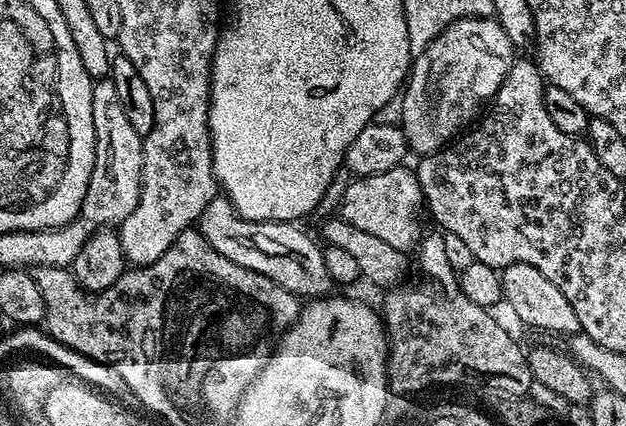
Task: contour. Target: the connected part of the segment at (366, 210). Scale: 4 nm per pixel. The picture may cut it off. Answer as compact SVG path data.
M400 167L350 181L341 199L339 216L351 223L351 227L359 227L359 231L367 231L367 235L375 235L378 239L391 243L391 247L412 250L423 236L421 213L423 217L425 196L419 187L416 172L407 168Z

